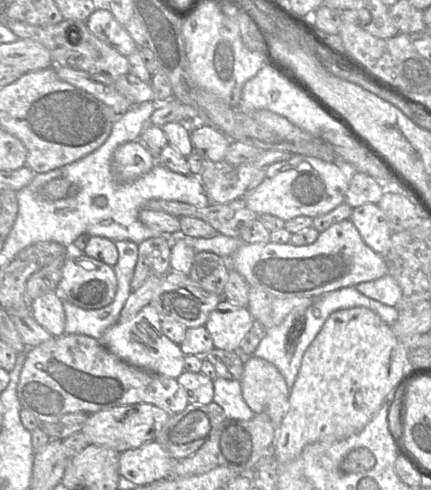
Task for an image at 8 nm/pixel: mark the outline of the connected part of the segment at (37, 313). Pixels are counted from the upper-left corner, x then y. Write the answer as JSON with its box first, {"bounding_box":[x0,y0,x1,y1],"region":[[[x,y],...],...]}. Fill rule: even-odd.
{"bounding_box":[30,292,66,336],"region":[[[55,292],[43,294],[30,304],[33,318],[52,336],[65,334],[66,315],[61,299]]]}

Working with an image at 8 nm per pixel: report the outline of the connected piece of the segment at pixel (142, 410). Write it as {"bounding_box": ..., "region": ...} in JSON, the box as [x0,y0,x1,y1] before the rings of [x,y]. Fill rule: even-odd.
{"bounding_box":[81,404,170,453],"region":[[[127,404],[89,414],[81,431],[90,444],[108,447],[121,453],[155,440],[170,416],[169,413],[152,404]]]}

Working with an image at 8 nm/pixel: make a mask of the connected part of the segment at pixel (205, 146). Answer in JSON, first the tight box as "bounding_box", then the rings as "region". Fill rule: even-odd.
{"bounding_box":[190,124,231,163],"region":[[[194,124],[190,132],[190,139],[194,147],[203,158],[216,163],[224,161],[227,149],[231,143],[228,137],[210,125]]]}

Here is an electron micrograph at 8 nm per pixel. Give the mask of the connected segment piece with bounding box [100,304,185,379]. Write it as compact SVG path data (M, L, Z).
M152 305L144 306L135 316L125 322L109 327L101 337L103 345L121 360L153 373L178 379L184 370L184 353L180 345L162 332L161 318Z

